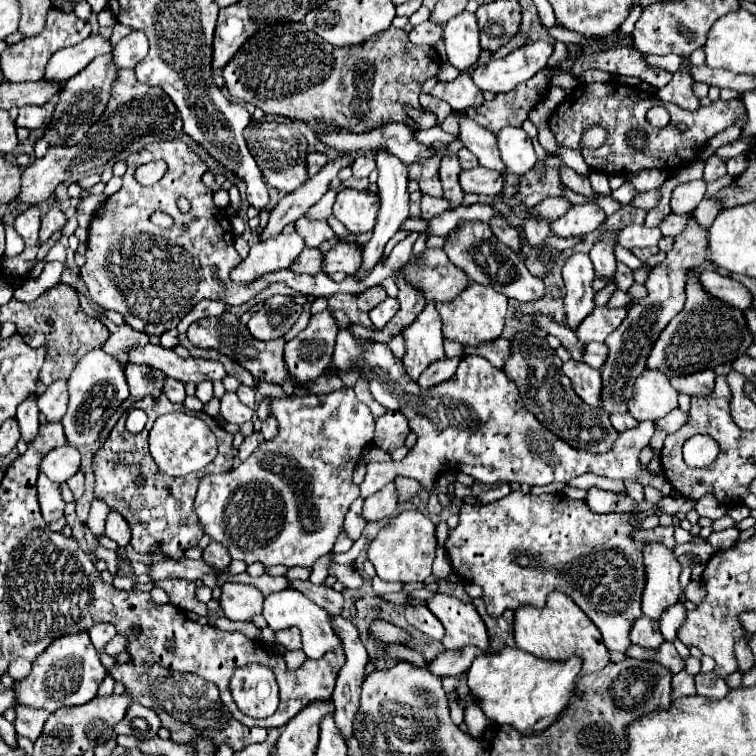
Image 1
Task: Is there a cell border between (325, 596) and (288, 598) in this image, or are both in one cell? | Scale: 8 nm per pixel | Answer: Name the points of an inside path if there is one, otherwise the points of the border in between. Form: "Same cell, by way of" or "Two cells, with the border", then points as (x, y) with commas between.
Two cells, with the border (290, 586), (297, 589), (298, 592), (308, 597), (319, 607), (325, 609), (325, 611), (328, 611), (331, 616)

